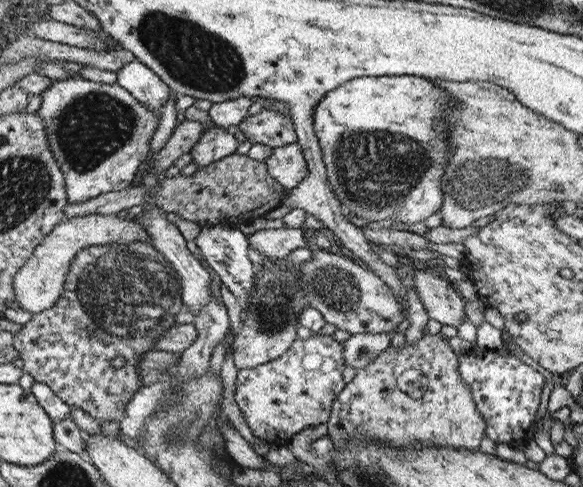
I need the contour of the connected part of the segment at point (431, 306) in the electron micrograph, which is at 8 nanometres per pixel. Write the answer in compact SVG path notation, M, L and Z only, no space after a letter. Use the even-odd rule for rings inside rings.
M420 269L411 271L411 279L429 319L456 328L465 321L465 300L453 282L438 272Z

